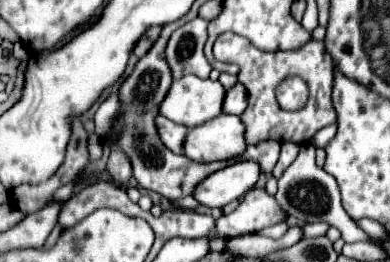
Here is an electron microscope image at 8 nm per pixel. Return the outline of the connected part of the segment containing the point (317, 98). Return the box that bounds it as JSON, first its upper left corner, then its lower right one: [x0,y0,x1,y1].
[214,33,336,145]

